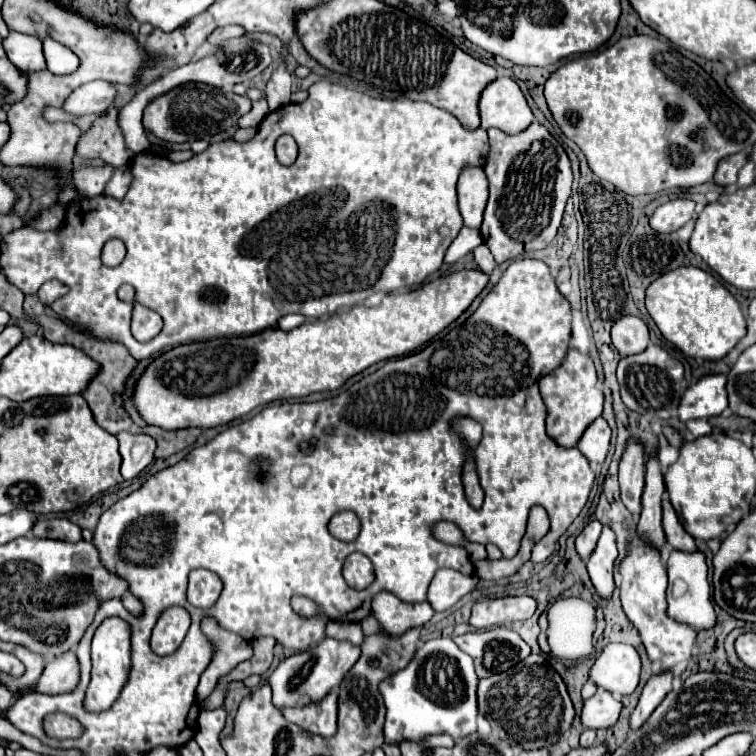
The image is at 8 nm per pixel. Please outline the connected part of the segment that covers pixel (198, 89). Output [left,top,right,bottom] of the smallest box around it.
[143,82,251,142]

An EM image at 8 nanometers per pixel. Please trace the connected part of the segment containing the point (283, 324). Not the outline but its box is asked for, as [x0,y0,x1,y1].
[277,314,307,330]

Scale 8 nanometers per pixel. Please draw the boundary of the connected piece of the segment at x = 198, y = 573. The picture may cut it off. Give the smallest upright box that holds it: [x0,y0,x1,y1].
[187,570,223,608]

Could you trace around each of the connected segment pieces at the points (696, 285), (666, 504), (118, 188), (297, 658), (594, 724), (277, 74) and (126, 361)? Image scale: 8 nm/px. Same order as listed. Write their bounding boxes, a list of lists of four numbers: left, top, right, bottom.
[[645,266,747,360],[663,492,697,552],[105,166,131,200],[269,638,361,710],[581,688,623,730],[265,64,293,110],[39,316,149,434]]

